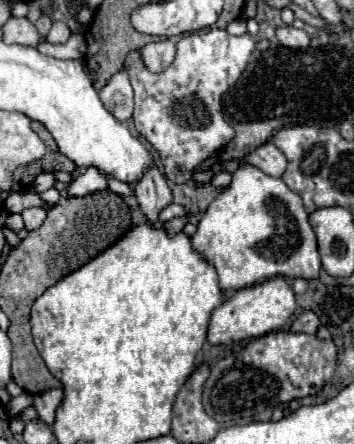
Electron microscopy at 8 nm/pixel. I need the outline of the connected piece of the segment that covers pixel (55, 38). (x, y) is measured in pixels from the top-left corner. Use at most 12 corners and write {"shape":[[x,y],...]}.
{"shape":[[54,21],[48,43],[66,43],[70,29],[62,21]]}

